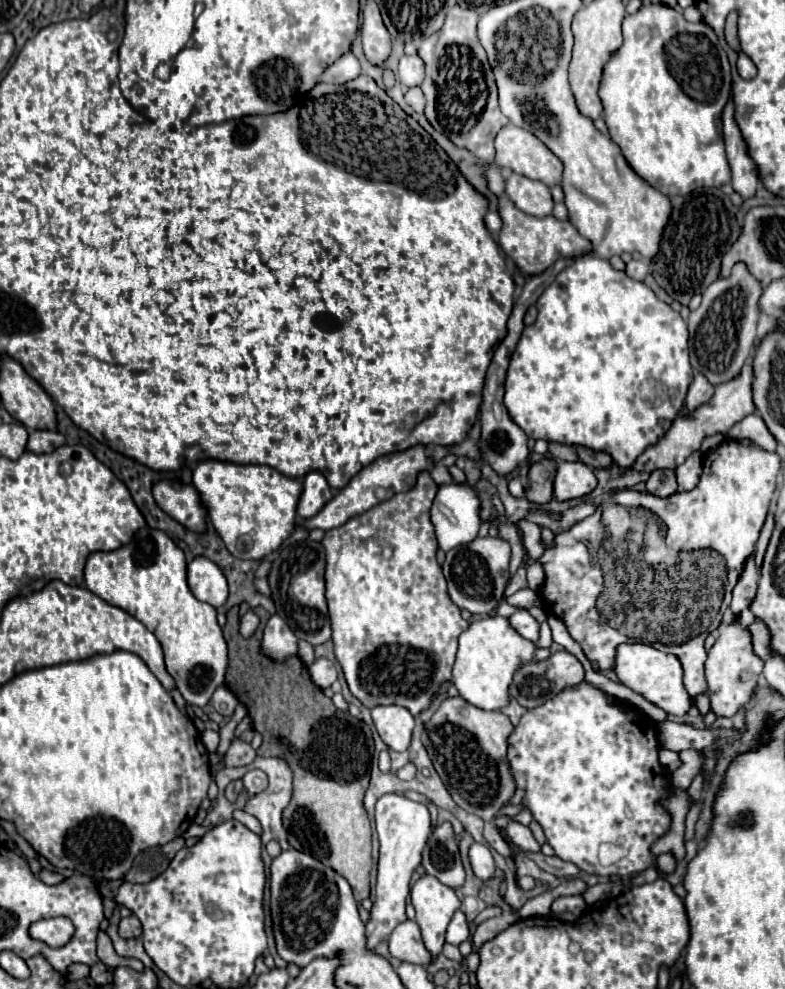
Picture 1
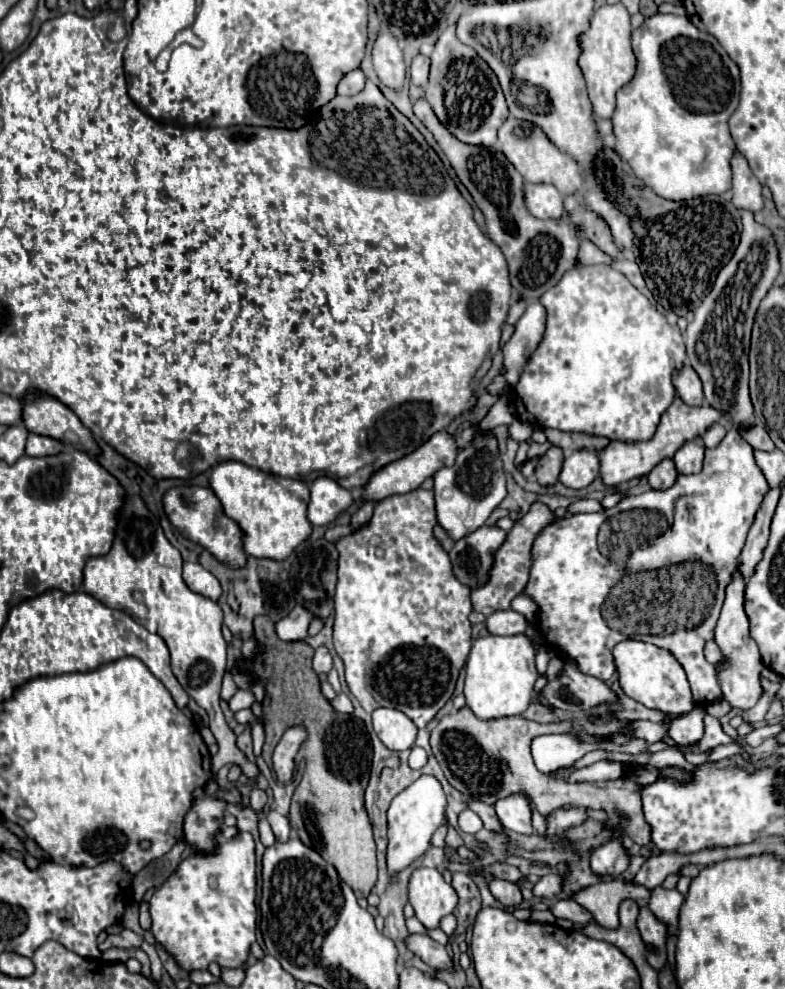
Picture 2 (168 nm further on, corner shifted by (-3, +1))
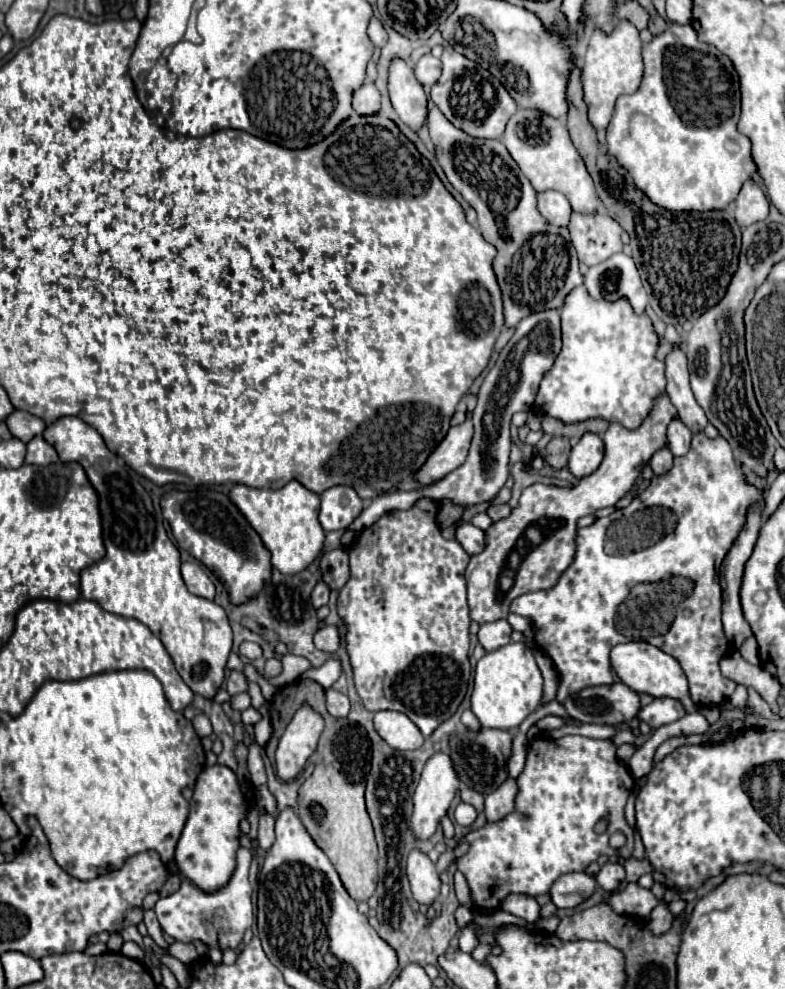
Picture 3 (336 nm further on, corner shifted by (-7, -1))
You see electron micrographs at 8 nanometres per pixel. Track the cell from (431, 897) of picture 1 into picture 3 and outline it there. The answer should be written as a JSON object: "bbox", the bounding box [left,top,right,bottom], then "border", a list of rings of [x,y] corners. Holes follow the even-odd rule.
{"bbox":[407,850,441,906],"border":[[[411,850],[407,858],[407,878],[411,882],[413,898],[419,904],[431,906],[431,902],[439,896],[441,880],[435,872],[435,864],[429,860],[429,856],[421,850]]]}

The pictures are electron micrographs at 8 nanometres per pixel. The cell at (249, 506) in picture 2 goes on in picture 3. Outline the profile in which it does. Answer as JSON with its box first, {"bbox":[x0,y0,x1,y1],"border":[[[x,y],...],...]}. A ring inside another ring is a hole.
{"bbox":[229,480,325,574],"border":[[[291,480],[279,490],[261,490],[249,488],[243,484],[235,484],[229,498],[241,510],[241,514],[249,520],[255,532],[261,536],[263,544],[271,552],[273,568],[283,574],[299,574],[303,572],[323,550],[325,532],[317,520],[319,514],[319,496],[297,480]]]}

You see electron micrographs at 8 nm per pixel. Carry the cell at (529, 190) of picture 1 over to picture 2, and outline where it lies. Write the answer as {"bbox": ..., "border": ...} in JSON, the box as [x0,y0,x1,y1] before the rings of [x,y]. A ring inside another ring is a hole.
{"bbox":[525,184,563,218],"border":[[[525,184],[525,206],[535,218],[561,218],[563,196],[551,184]]]}

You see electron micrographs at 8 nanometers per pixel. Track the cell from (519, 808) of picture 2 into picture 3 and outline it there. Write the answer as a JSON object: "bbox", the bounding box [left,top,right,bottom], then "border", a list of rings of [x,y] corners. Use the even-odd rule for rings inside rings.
{"bbox":[485,778,517,822],"border":[[[507,778],[495,792],[489,792],[485,796],[485,816],[487,820],[495,822],[503,816],[507,816],[515,804],[515,794],[517,794],[517,784],[515,784],[515,778]]]}

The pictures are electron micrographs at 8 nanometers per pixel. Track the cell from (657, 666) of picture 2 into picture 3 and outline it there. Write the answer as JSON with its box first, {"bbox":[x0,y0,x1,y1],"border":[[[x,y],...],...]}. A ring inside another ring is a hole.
{"bbox":[611,642,697,712],"border":[[[625,642],[625,644],[617,644],[611,650],[611,668],[613,672],[617,672],[617,676],[621,678],[623,684],[627,684],[631,690],[639,692],[639,694],[651,694],[653,698],[661,698],[661,696],[669,696],[669,698],[677,698],[683,702],[687,712],[695,712],[697,706],[691,702],[689,696],[689,686],[687,686],[687,678],[679,666],[679,662],[665,654],[663,650],[647,644],[647,642]]]}

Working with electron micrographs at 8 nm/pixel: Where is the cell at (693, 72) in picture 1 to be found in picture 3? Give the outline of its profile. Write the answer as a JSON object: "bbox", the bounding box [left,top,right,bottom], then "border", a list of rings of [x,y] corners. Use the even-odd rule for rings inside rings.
{"bbox":[607,24,757,212],"border":[[[671,24],[663,34],[643,46],[645,76],[637,92],[619,96],[607,126],[607,150],[631,172],[635,186],[657,206],[671,212],[725,210],[757,166],[751,158],[751,140],[737,132],[741,92],[739,76],[725,54],[699,42],[697,32],[685,24]]]}

